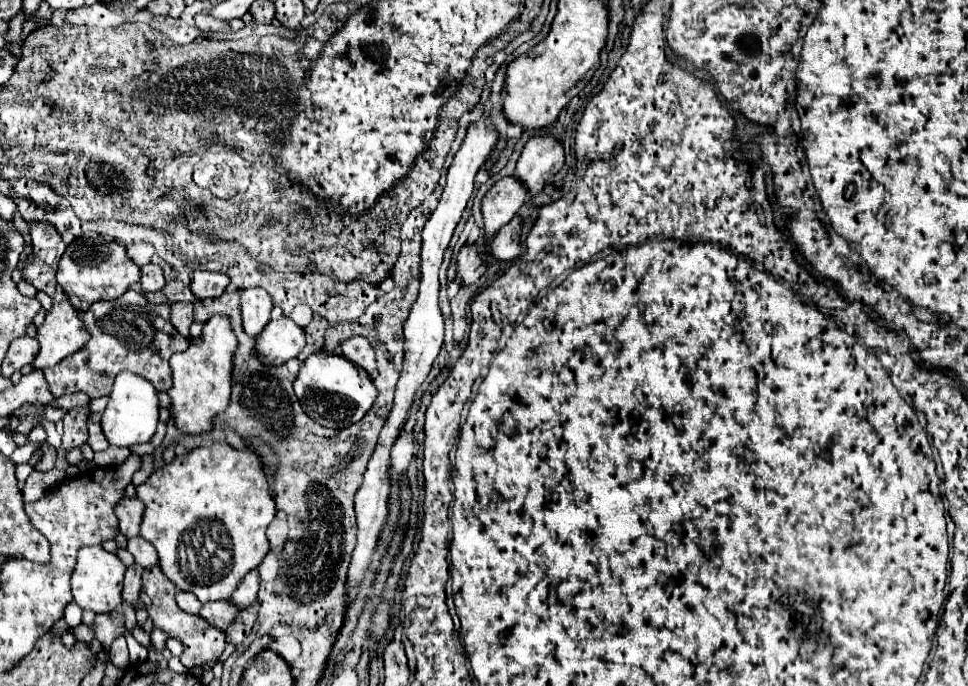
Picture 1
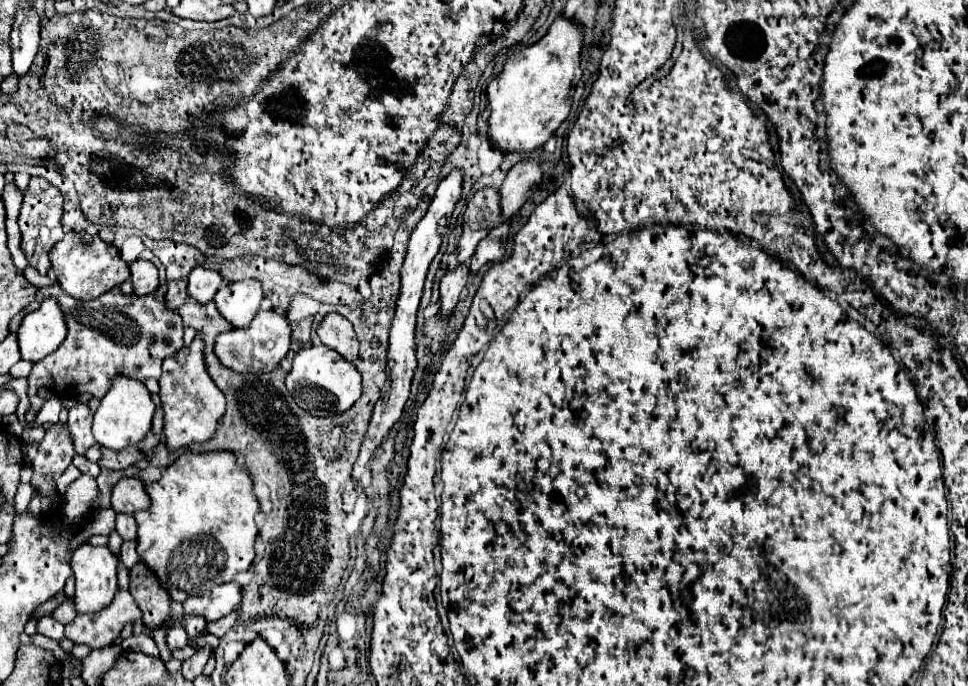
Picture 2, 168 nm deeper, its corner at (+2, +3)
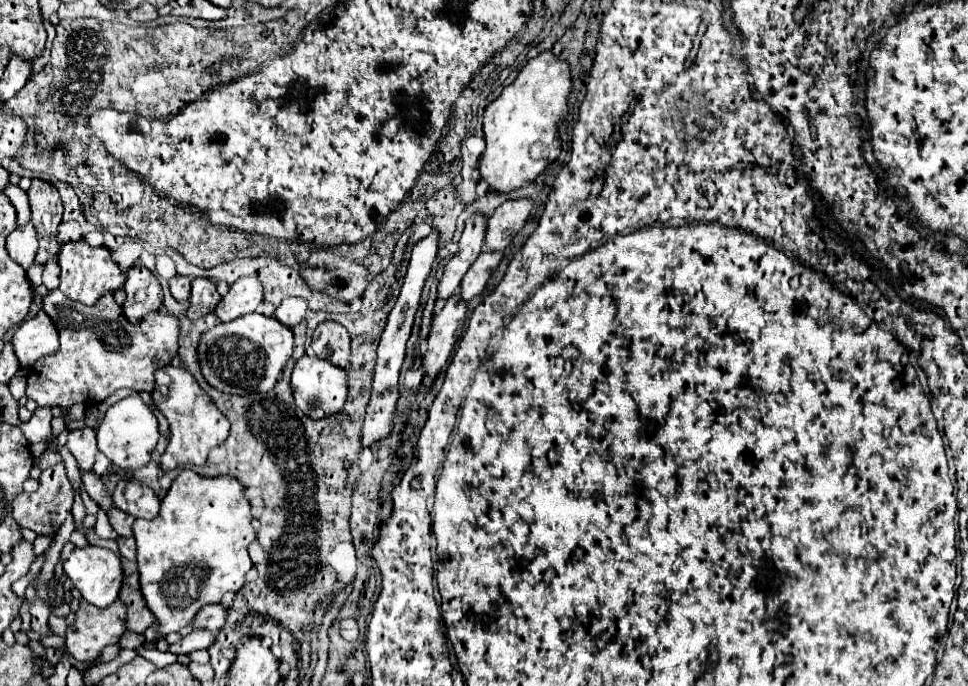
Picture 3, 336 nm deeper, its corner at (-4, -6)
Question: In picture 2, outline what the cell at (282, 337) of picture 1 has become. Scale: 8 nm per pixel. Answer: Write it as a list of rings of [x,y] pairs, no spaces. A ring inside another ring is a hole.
[[[275,310],[259,312],[255,320],[247,328],[235,328],[231,332],[225,332],[217,336],[215,354],[219,360],[235,370],[235,372],[271,372],[279,366],[279,362],[285,358],[285,354],[291,348],[291,324],[285,316],[279,316]]]

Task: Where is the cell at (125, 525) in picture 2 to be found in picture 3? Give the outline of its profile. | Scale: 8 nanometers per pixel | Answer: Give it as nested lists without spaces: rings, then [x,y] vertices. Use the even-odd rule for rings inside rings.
[[[111,505],[111,509],[109,509],[109,523],[111,523],[111,527],[121,535],[121,537],[131,537],[133,535],[133,531],[131,531],[131,527],[133,527],[133,517],[131,515],[127,515],[125,511],[119,511],[115,505]]]

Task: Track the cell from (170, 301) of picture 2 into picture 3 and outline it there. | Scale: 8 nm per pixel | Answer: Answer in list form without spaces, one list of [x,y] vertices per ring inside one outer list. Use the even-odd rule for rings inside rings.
[[[175,275],[173,279],[169,279],[169,287],[171,287],[171,295],[177,301],[187,301],[189,291],[191,291],[191,279],[187,279],[183,275]]]

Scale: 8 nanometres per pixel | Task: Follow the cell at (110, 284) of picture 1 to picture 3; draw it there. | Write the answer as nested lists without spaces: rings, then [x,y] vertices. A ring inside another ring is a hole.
[[[85,239],[69,241],[61,245],[57,263],[61,267],[61,285],[59,289],[73,301],[79,301],[83,305],[95,305],[97,299],[105,293],[111,293],[125,283],[125,273],[119,269],[119,265],[111,259],[111,253],[107,247],[91,247]]]

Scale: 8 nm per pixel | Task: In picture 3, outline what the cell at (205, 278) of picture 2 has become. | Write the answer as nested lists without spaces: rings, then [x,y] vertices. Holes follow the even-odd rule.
[[[193,279],[191,281],[191,299],[187,307],[189,319],[199,319],[207,313],[211,313],[217,303],[221,301],[221,295],[217,293],[215,285],[209,279]]]

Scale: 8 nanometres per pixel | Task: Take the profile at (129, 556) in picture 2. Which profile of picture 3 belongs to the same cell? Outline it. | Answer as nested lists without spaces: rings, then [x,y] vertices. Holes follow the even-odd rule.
[[[117,537],[117,545],[119,545],[121,557],[135,561],[135,539],[133,537]]]

